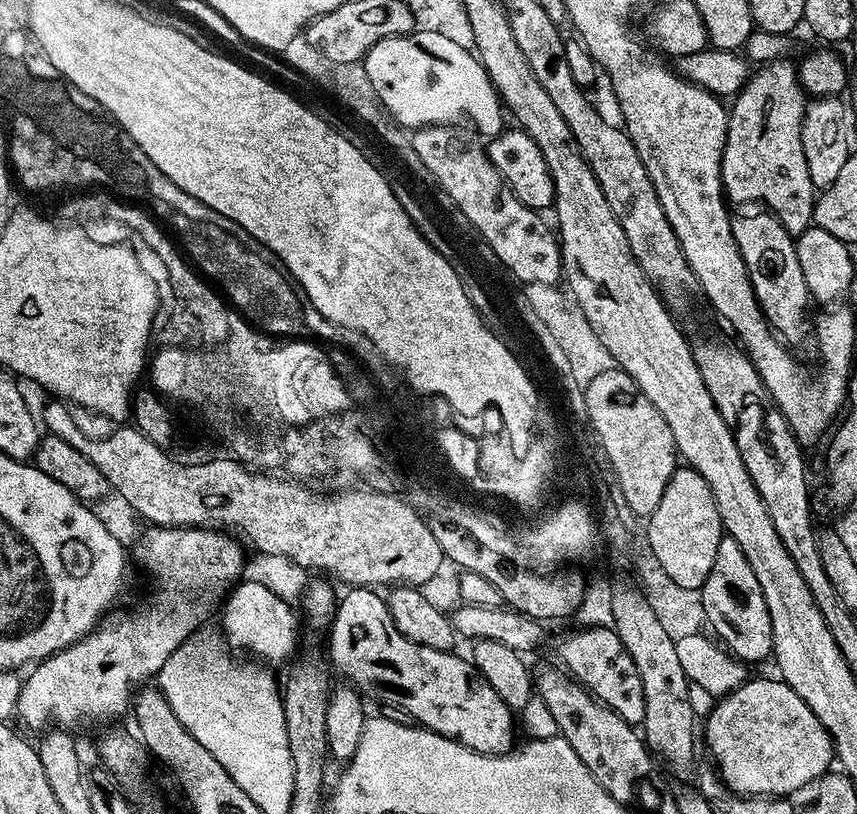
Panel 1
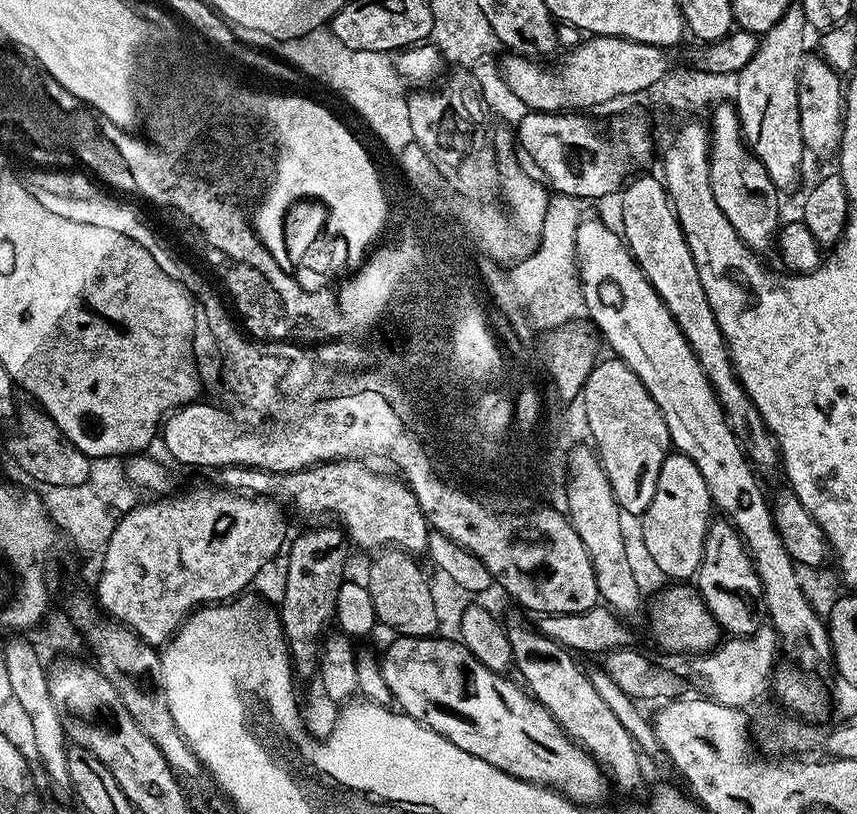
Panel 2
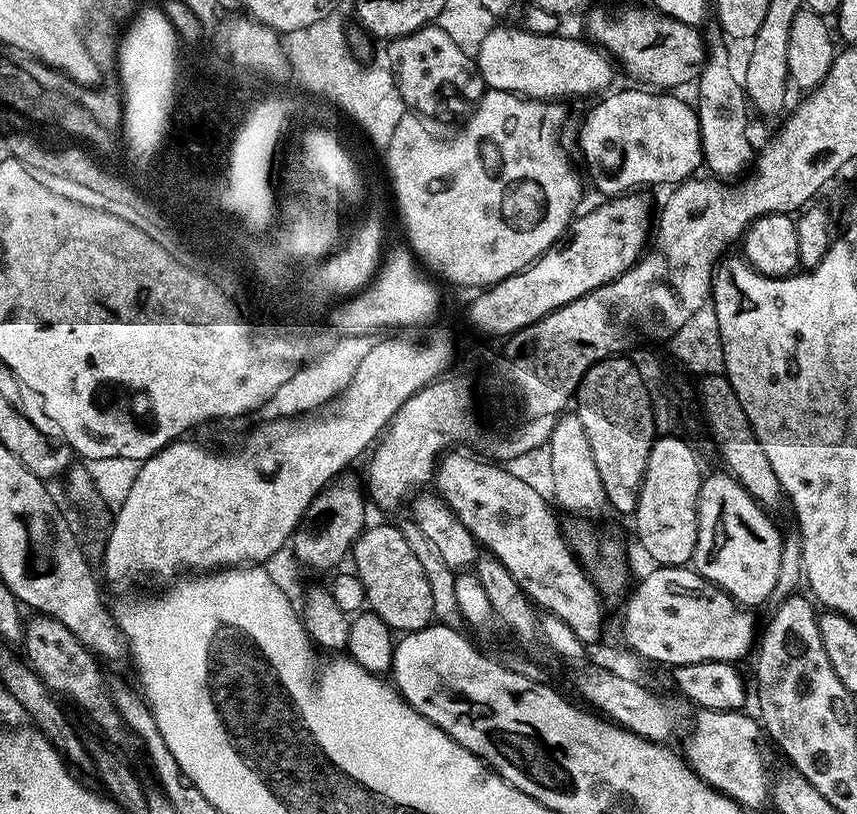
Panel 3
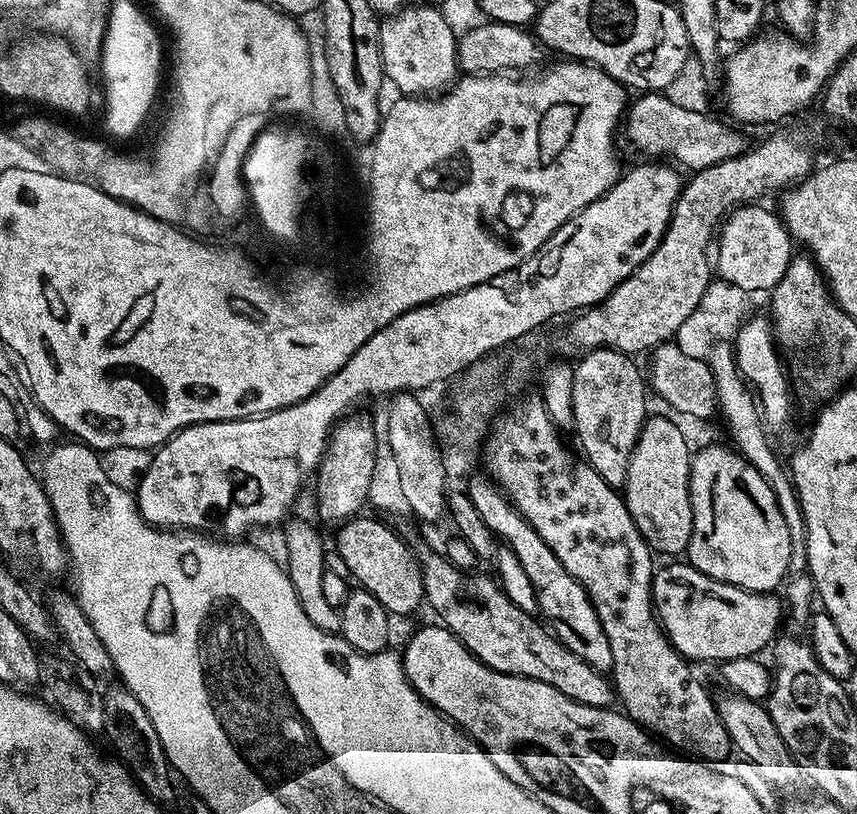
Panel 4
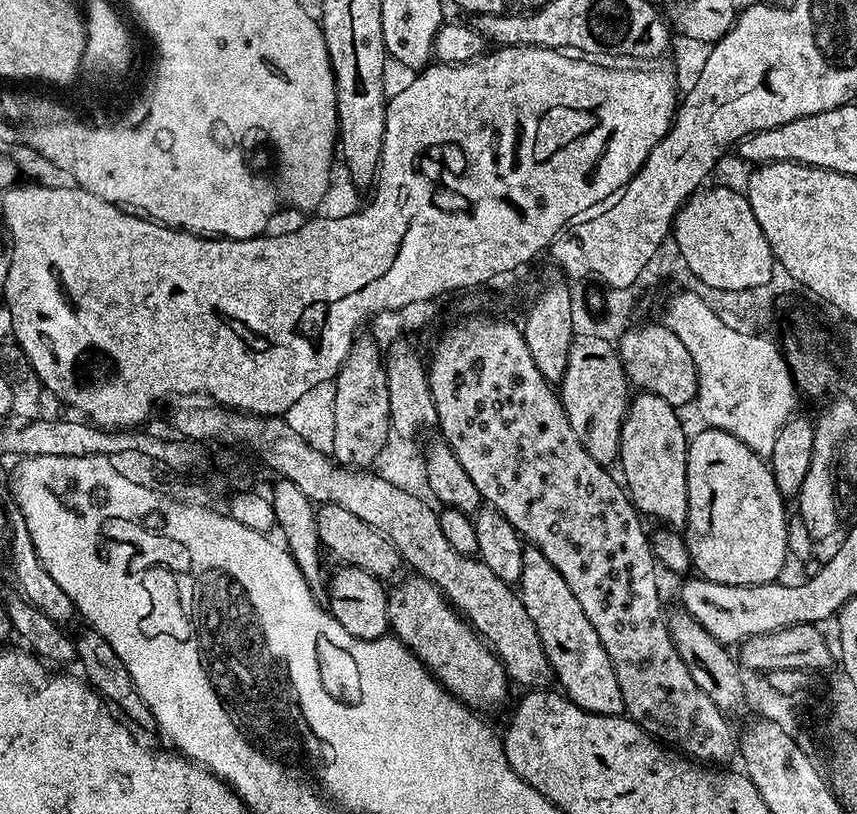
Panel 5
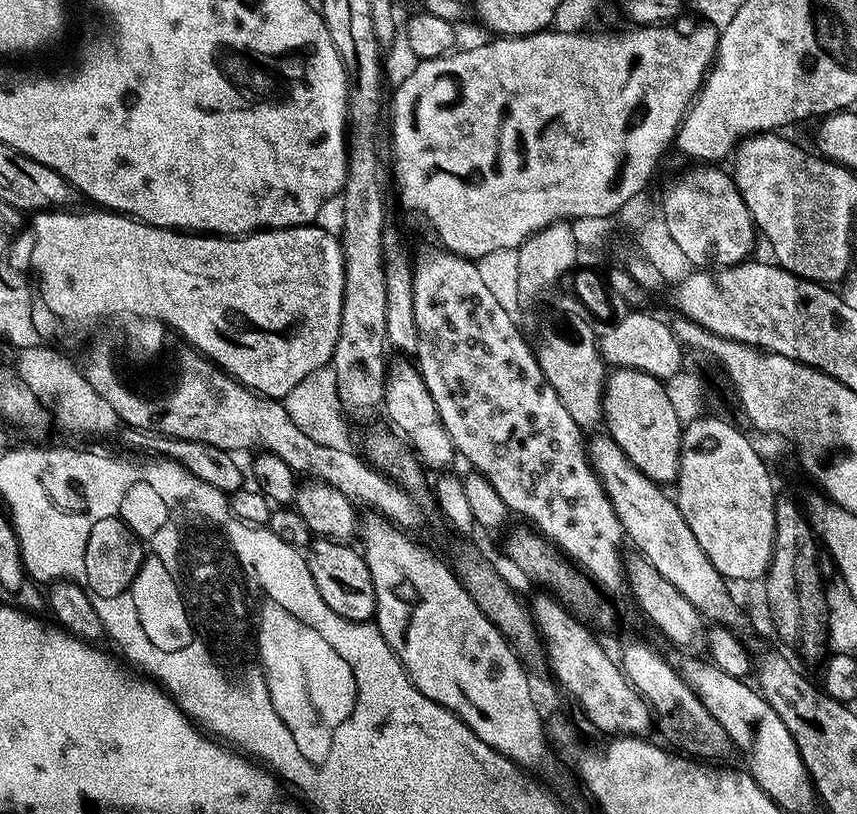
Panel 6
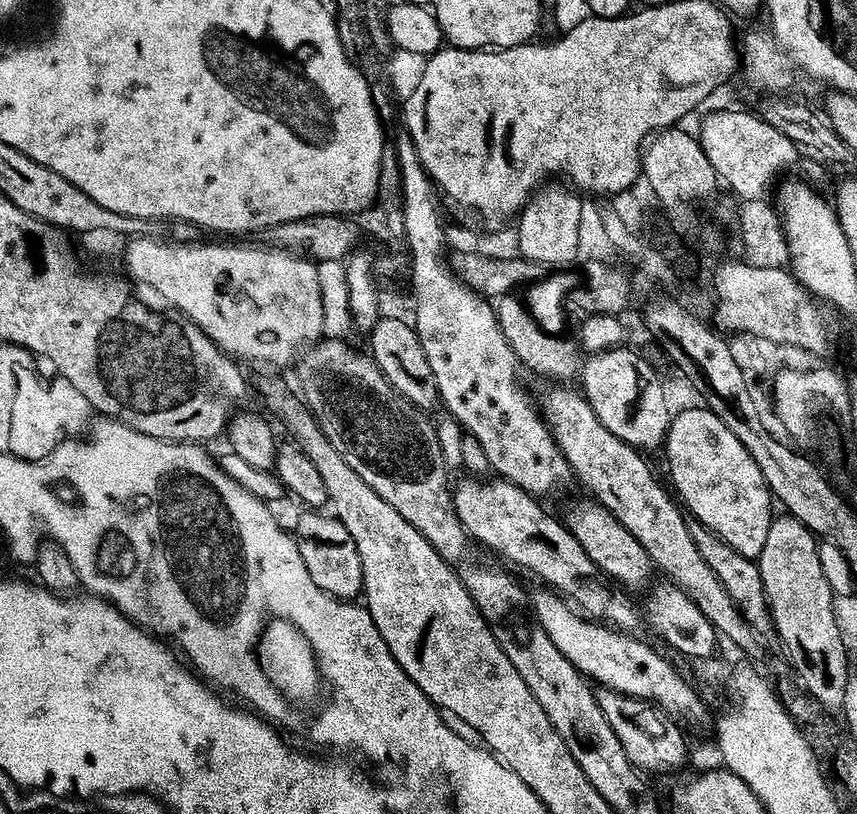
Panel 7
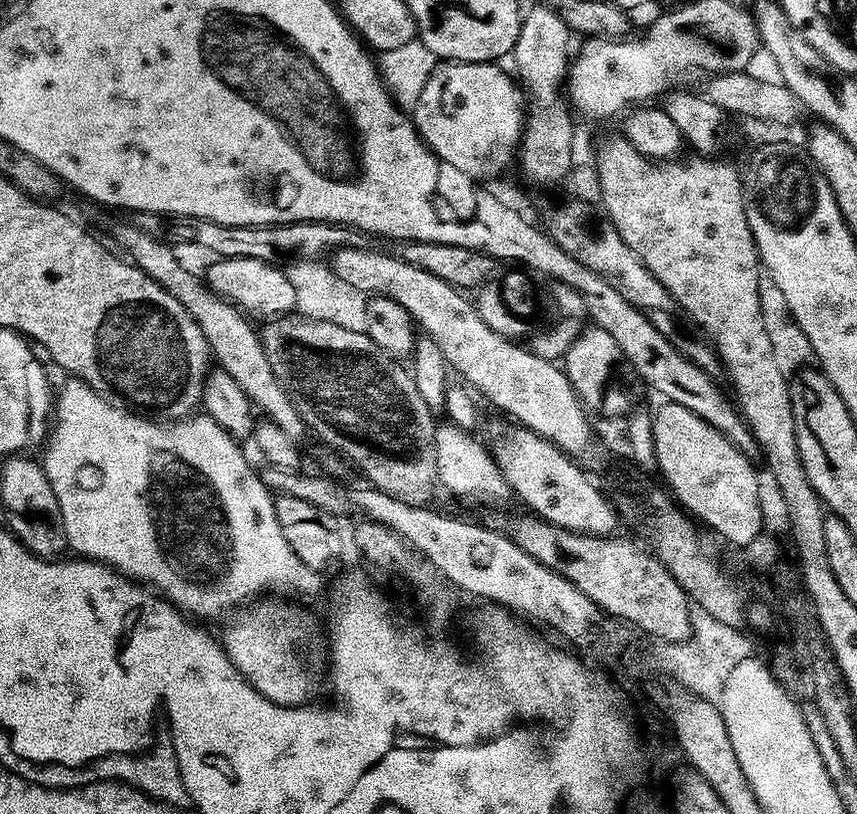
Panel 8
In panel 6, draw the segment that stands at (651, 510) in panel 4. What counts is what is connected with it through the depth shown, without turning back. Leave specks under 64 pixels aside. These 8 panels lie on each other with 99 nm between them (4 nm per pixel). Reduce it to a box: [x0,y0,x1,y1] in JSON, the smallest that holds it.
[604,368,682,486]

